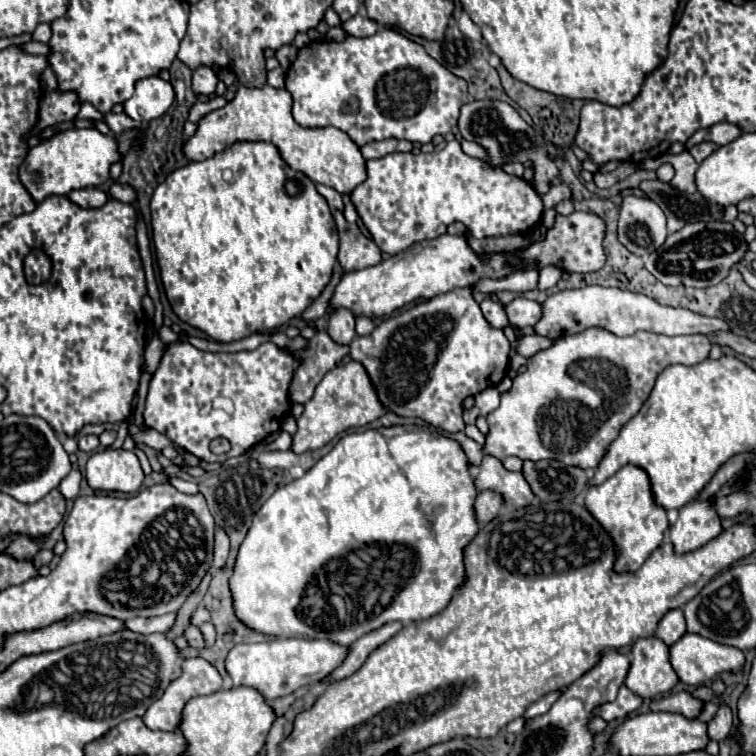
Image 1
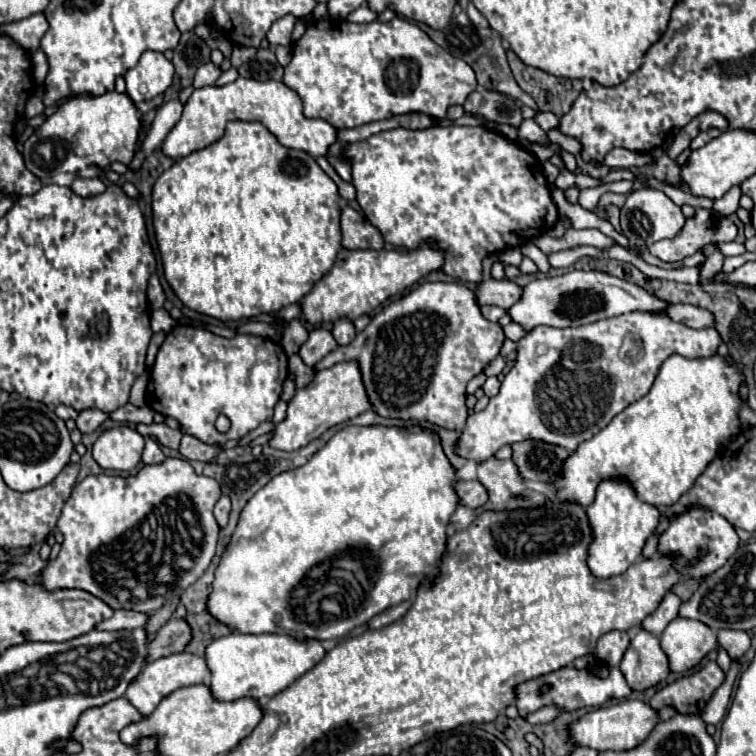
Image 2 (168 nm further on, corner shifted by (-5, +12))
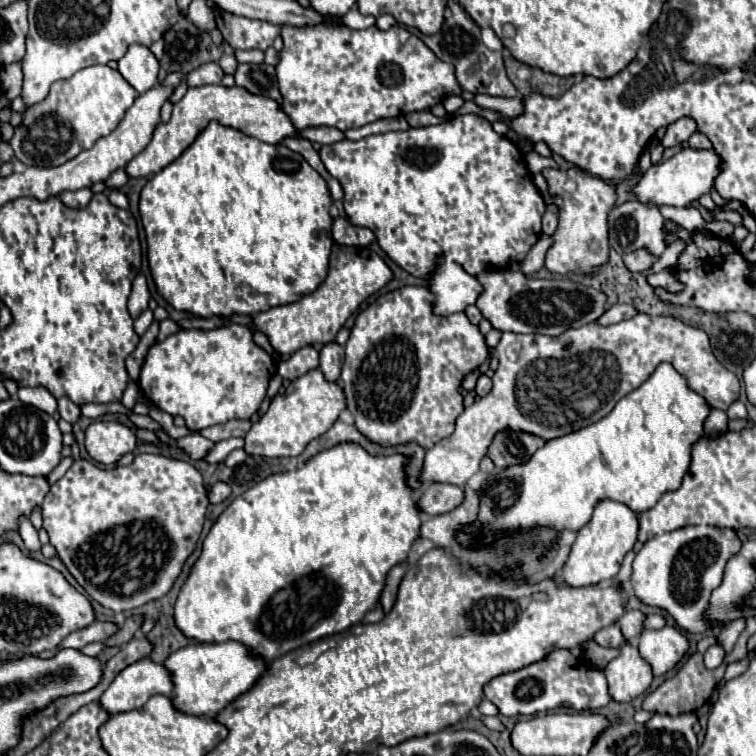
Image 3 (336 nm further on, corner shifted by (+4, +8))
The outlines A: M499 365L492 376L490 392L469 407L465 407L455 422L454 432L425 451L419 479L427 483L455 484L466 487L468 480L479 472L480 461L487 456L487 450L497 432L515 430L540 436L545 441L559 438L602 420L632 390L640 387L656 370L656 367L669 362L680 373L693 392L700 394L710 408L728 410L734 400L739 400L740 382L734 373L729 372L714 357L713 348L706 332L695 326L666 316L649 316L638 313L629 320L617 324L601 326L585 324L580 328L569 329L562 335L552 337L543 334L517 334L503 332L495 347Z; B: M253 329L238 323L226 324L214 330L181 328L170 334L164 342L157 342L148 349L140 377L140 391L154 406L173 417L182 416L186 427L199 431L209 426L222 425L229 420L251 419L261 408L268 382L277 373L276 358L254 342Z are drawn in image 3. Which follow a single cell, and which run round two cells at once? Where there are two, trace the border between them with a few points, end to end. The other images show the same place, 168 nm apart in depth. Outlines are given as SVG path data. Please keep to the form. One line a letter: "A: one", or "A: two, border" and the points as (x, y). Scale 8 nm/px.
A: one
B: one

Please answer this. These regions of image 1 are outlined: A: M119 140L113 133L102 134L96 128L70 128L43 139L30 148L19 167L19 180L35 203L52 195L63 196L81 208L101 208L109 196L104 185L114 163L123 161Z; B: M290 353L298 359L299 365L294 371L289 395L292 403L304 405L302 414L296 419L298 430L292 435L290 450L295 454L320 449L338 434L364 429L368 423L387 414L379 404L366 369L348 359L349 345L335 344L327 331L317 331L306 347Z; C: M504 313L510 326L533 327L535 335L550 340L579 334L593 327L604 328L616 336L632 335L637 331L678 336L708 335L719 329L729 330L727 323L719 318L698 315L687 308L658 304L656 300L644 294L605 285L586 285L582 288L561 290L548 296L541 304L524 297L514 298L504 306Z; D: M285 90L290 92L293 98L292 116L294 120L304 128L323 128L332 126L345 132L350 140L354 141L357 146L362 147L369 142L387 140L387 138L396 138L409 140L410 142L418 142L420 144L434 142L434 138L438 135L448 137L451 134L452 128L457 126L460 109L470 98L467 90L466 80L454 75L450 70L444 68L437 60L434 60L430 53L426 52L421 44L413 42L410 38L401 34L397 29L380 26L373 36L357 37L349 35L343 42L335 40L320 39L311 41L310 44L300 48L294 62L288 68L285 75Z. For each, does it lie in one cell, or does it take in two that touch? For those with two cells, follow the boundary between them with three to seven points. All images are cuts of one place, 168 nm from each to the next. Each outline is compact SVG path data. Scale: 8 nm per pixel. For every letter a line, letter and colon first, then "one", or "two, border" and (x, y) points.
A: two, border (101, 188), (98, 186), (87, 186), (73, 189), (66, 194)
B: two, border (348, 359), (336, 364), (319, 380), (313, 389), (313, 393), (304, 404)
C: two, border (541, 304), (541, 314), (533, 324), (533, 327)
D: one

